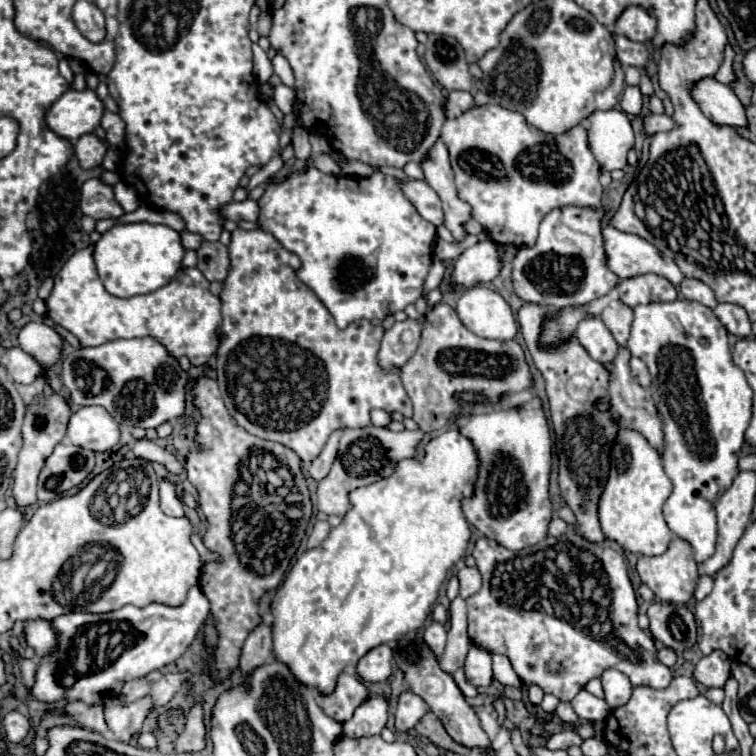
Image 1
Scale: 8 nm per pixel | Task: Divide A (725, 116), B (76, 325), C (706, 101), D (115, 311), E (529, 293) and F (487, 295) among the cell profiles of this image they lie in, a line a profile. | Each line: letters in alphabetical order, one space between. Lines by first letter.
A C
B D
E
F

